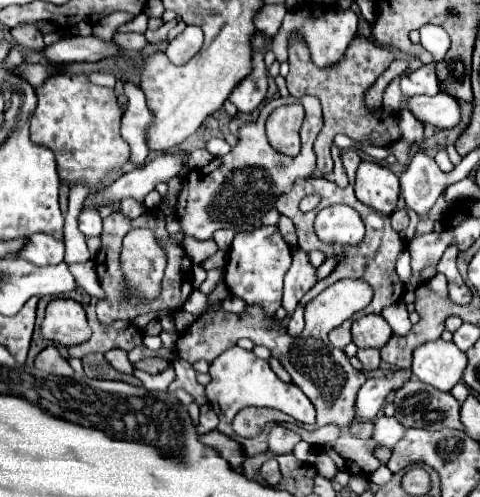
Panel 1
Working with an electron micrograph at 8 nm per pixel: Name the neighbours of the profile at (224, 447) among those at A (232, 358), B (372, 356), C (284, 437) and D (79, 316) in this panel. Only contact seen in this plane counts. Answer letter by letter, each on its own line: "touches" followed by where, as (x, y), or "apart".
A: touches (234, 439)
B: apart
C: apart
D: apart

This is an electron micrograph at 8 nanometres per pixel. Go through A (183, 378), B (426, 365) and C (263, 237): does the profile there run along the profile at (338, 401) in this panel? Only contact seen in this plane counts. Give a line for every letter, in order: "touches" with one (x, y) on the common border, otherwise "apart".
A: touches (185, 360)
B: apart
C: touches (262, 308)

